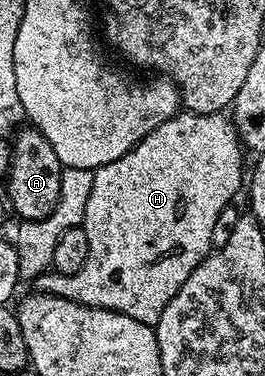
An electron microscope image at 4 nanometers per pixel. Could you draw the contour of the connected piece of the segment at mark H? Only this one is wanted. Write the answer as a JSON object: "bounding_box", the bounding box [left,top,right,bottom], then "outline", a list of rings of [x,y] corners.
{"bounding_box":[36,110,244,324],"outline":[[[183,110],[181,113],[173,115],[168,121],[164,121],[164,125],[152,129],[152,133],[148,133],[148,137],[144,137],[132,150],[124,153],[124,157],[116,157],[116,161],[112,161],[94,172],[95,180],[92,182],[92,191],[88,196],[87,208],[84,211],[81,224],[84,233],[88,237],[88,261],[84,263],[80,270],[71,275],[42,274],[36,280],[37,290],[44,295],[59,295],[68,301],[76,301],[85,307],[99,307],[116,313],[124,313],[141,323],[157,324],[160,313],[164,313],[168,301],[172,301],[172,297],[176,297],[176,293],[180,293],[184,281],[188,281],[188,277],[192,277],[194,270],[210,254],[212,250],[210,246],[212,229],[215,228],[216,217],[220,216],[220,211],[225,206],[235,202],[234,194],[241,187],[243,190],[242,155],[244,156],[244,151],[240,146],[238,133],[234,129],[233,122],[225,114],[194,115],[190,111]]]}

